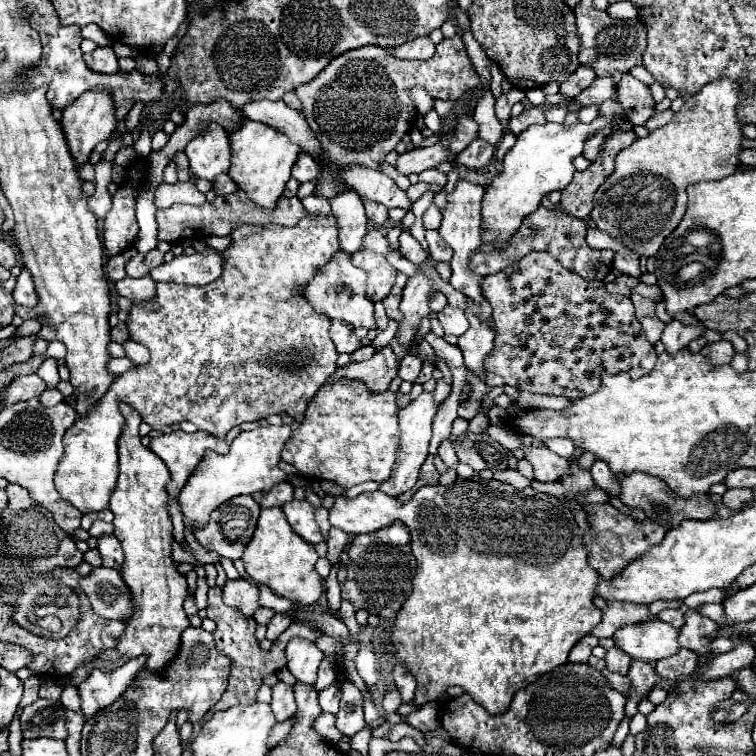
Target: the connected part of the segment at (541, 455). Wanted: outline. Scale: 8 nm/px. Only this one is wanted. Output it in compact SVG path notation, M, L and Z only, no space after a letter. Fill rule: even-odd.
M524 447L524 453L526 453L526 461L530 461L534 467L536 481L542 481L542 483L560 481L570 471L568 461L550 449Z

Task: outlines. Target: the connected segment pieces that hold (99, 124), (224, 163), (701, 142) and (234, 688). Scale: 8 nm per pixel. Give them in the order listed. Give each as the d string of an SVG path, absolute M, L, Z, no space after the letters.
M90 89L86 91L78 101L74 101L70 107L64 109L64 117L62 117L62 131L66 135L66 143L70 149L70 155L76 161L76 167L88 163L90 153L94 151L94 147L104 141L110 139L110 135L116 129L116 117L114 117L114 103L110 99L110 93L106 93L106 89Z
M208 123L200 135L186 145L190 171L200 179L214 181L216 175L226 173L230 167L230 141L218 123Z
M726 77L716 79L702 87L702 91L694 97L688 97L682 111L678 111L668 125L650 131L648 137L638 139L630 147L622 149L616 157L614 173L594 193L594 209L590 213L594 227L618 239L624 247L632 249L640 257L656 255L664 239L678 227L684 217L686 187L698 181L716 181L736 171L736 165L740 163L738 151L742 149L742 125L736 119L736 105L740 101L738 97L740 85L736 81Z
M212 587L208 591L208 607L206 607L206 611L208 611L208 619L212 619L216 623L216 631L212 633L216 649L222 655L230 657L230 661L232 661L228 689L224 691L222 699L216 703L214 709L216 711L224 711L224 709L230 709L234 705L252 705L256 701L256 691L260 689L262 679L268 673L276 673L278 669L282 669L286 665L284 651L262 651L258 647L258 639L254 635L256 621L252 617L246 619L238 609L224 605L218 587Z

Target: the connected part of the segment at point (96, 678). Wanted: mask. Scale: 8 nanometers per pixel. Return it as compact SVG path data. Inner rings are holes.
M146 657L132 659L124 667L118 667L110 673L102 673L94 669L82 685L78 685L78 693L82 695L82 715L84 721L88 721L98 709L104 709L106 705L112 705L132 683L136 673L144 667Z

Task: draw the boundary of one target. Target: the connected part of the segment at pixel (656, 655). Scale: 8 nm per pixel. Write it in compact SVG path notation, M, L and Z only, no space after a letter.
M658 619L626 625L618 629L612 639L616 647L626 651L632 659L642 659L648 663L676 655L680 649L678 631Z

